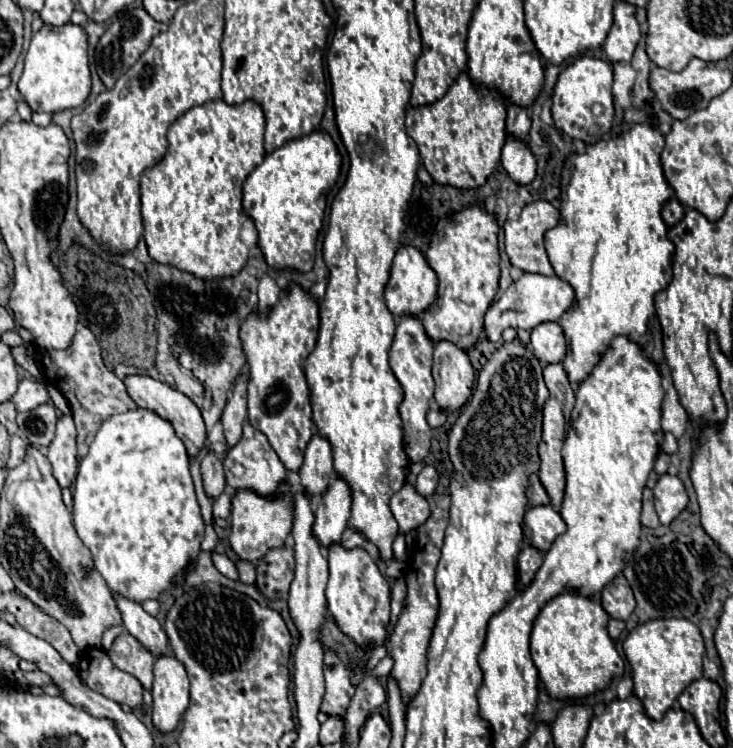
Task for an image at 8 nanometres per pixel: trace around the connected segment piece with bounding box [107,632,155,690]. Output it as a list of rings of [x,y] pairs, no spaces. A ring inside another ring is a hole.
[[[129,632],[119,634],[113,646],[107,650],[107,654],[119,670],[133,674],[143,684],[143,688],[147,690],[151,688],[153,682],[151,670],[153,670],[155,656],[135,636],[131,636]]]

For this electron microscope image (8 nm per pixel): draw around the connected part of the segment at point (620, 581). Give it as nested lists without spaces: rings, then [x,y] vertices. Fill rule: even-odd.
[[[617,576],[611,584],[607,584],[601,592],[601,604],[611,618],[627,620],[635,610],[633,590],[623,576]]]

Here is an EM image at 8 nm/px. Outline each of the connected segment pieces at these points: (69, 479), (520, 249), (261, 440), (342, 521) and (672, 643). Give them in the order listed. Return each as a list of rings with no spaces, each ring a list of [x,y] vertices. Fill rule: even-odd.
[[[71,416],[57,420],[57,434],[47,448],[47,458],[53,468],[53,476],[61,488],[71,488],[77,476],[77,448],[75,448],[75,424]]]
[[[537,200],[533,204],[527,204],[517,220],[507,220],[503,230],[505,230],[505,252],[511,260],[511,266],[515,266],[523,272],[537,272],[537,274],[545,274],[545,276],[555,276],[555,270],[553,270],[553,266],[547,258],[547,252],[545,252],[543,234],[545,234],[545,230],[553,228],[557,224],[557,220],[559,220],[557,208],[553,208],[545,200]]]
[[[245,422],[243,438],[237,446],[229,448],[229,452],[223,460],[223,466],[225,466],[225,478],[227,478],[229,486],[233,486],[235,490],[251,488],[253,492],[257,492],[261,496],[273,496],[277,490],[277,484],[281,480],[285,480],[285,474],[287,474],[283,462],[271,448],[267,436],[263,432],[259,432],[251,422]]]
[[[337,478],[327,488],[327,492],[315,500],[313,536],[323,548],[329,548],[331,544],[337,544],[341,540],[341,534],[349,520],[349,508],[351,508],[351,494],[341,478]]]
[[[659,618],[639,624],[623,642],[625,656],[633,670],[633,692],[643,702],[645,712],[653,720],[673,706],[677,696],[693,682],[703,676],[701,660],[705,654],[705,644],[699,628],[687,618]]]

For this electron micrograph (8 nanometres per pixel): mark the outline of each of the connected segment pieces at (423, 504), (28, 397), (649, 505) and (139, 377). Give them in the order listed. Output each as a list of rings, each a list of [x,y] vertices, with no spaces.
[[[409,482],[391,498],[389,506],[399,524],[399,532],[403,532],[403,534],[425,524],[425,520],[431,514],[429,502],[425,500],[425,496],[421,496],[415,490],[415,486]]]
[[[25,378],[19,382],[19,388],[17,388],[17,394],[13,396],[13,404],[19,412],[27,412],[27,410],[33,410],[37,408],[39,404],[45,404],[49,402],[49,394],[47,394],[47,388],[33,380],[33,378]]]
[[[645,488],[643,492],[643,512],[641,512],[641,524],[647,528],[657,528],[659,526],[659,516],[653,508],[653,492]]]
[[[131,374],[131,376],[125,376],[123,378],[123,384],[127,388],[127,394],[131,396],[131,400],[139,406],[139,408],[153,408],[159,416],[163,416],[165,420],[169,420],[177,432],[177,436],[183,440],[185,448],[187,448],[187,454],[191,458],[195,458],[201,448],[205,446],[207,442],[207,432],[205,432],[205,424],[203,424],[203,418],[201,418],[201,412],[199,408],[181,392],[177,392],[175,388],[171,388],[169,384],[163,384],[151,376],[145,376],[145,374]]]

